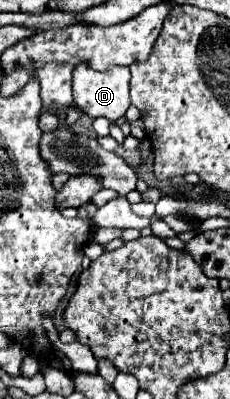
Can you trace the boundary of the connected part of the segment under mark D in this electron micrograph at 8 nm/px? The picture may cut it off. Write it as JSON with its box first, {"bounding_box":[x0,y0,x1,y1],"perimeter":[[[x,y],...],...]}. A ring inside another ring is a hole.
{"bounding_box":[73,63,131,123],"perimeter":[[[81,63],[73,71],[75,105],[81,107],[83,113],[93,119],[105,117],[111,123],[115,123],[129,109],[129,79],[131,79],[131,75],[129,75],[127,67],[111,67],[105,73],[97,73],[97,71],[91,71],[91,67],[87,67],[85,63]]]}

